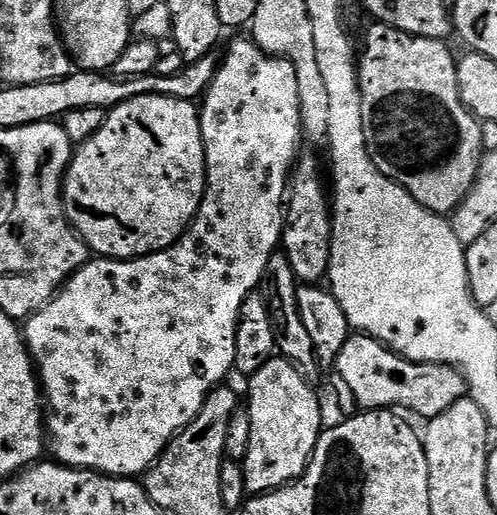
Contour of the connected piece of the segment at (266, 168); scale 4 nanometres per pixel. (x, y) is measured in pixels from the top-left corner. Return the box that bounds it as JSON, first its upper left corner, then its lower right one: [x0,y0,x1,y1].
[22,37,304,477]

